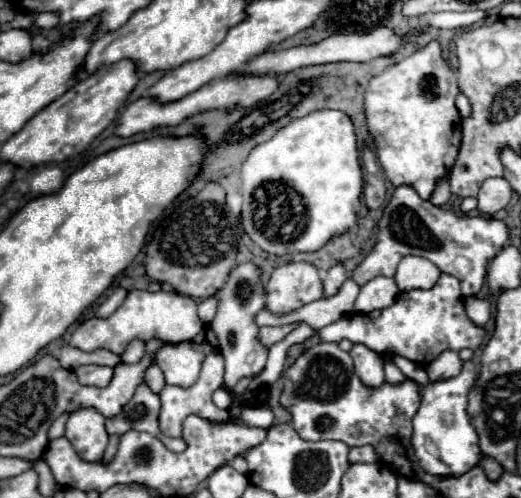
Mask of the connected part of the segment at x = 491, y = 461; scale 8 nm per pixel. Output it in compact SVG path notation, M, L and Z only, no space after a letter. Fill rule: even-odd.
M483 456L483 458L479 460L479 466L485 470L487 478L489 478L489 480L493 480L493 482L497 482L497 480L501 478L501 474L505 472L505 470L503 470L503 466L501 466L495 458L489 458L489 456Z

